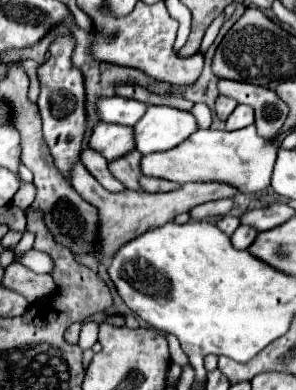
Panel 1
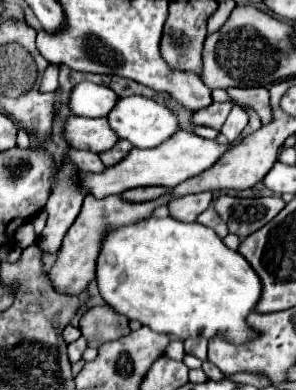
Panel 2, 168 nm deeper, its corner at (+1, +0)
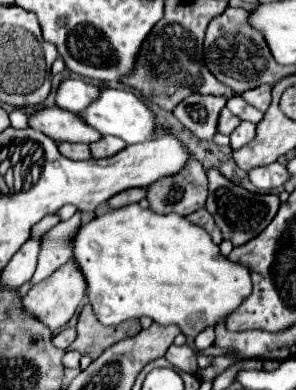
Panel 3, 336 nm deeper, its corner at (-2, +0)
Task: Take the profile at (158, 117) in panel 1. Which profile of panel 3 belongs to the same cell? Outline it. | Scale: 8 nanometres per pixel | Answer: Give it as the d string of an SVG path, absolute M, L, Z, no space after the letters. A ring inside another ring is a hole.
M104 88L100 92L100 96L90 106L86 106L78 116L88 126L98 130L102 136L108 136L108 134L110 136L118 136L126 144L138 144L138 142L150 140L152 134L154 134L154 128L156 128L156 120L154 120L154 114L150 112L150 108L130 90Z

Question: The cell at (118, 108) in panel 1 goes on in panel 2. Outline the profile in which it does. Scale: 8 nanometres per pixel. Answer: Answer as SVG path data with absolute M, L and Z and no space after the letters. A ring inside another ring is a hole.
M81 82L73 88L69 106L75 116L101 118L115 108L117 100L119 96L111 88L93 82Z

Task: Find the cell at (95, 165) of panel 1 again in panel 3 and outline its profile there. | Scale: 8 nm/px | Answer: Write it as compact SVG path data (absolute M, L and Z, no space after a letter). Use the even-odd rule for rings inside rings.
M60 142L58 144L60 154L64 154L66 158L72 160L88 160L90 158L90 148L88 144L68 144L68 142Z

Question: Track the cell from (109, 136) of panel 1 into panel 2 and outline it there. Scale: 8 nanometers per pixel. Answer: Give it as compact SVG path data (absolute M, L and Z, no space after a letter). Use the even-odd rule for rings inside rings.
M71 116L67 120L65 138L73 148L89 150L95 154L111 150L119 142L107 118L81 118L81 116Z

